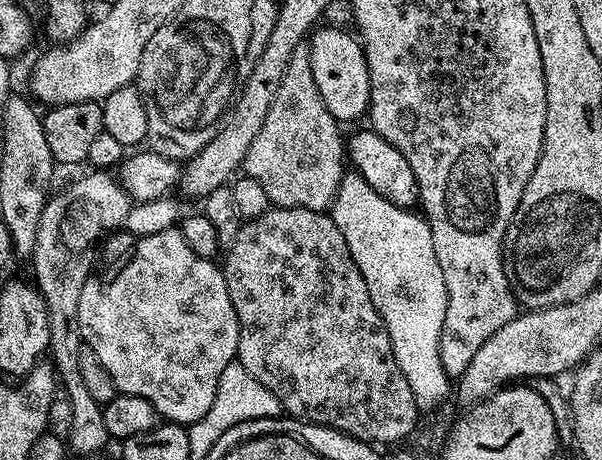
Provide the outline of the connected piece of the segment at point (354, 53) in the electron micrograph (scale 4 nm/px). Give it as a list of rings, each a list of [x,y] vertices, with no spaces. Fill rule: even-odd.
[[[334,26],[323,30],[315,29],[308,38],[308,53],[312,66],[312,76],[320,92],[324,108],[333,116],[335,122],[345,124],[353,118],[367,113],[370,104],[370,77],[368,64],[362,51],[362,43],[353,33],[345,34]],[[310,42],[310,46],[309,46]]]

